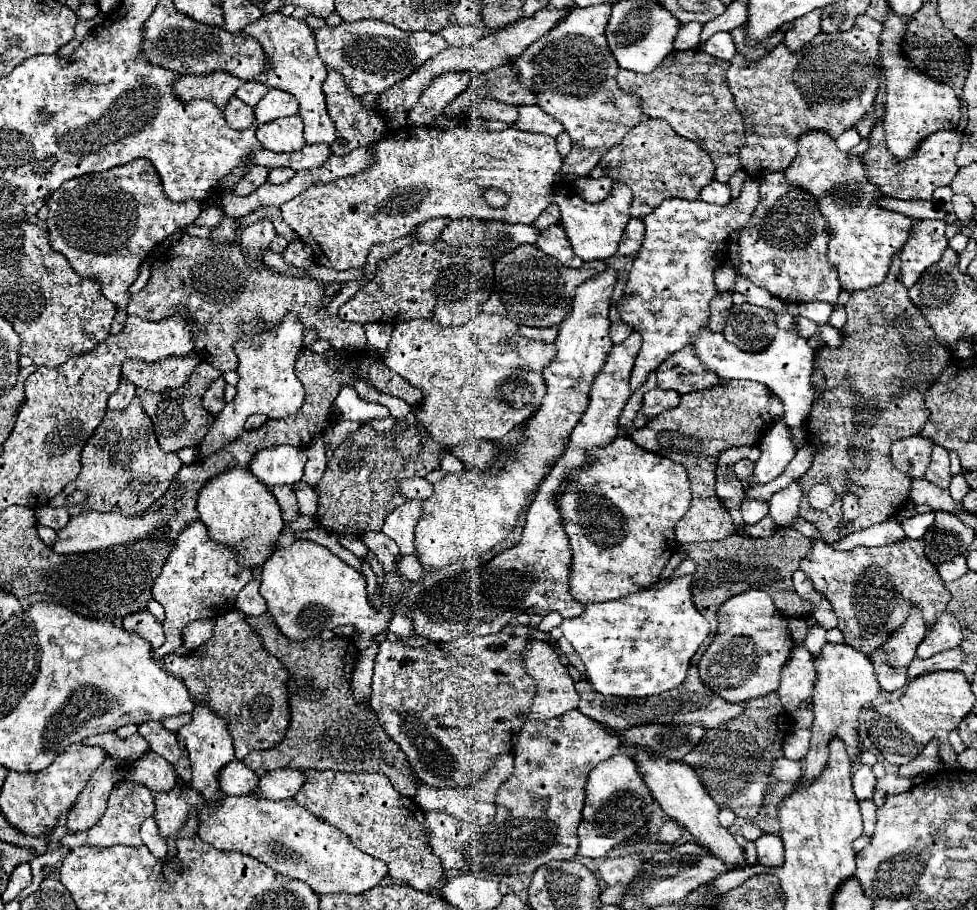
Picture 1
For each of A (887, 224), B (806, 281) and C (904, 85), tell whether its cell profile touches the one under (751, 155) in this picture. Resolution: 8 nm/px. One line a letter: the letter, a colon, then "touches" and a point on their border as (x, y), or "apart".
A: touches (800, 136)
B: touches (769, 173)
C: touches (880, 45)

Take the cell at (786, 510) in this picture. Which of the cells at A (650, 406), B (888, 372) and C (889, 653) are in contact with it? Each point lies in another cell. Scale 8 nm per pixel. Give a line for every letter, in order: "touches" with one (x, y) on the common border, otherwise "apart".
A: apart
B: touches (801, 496)
C: apart

